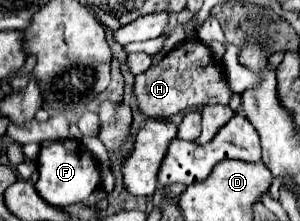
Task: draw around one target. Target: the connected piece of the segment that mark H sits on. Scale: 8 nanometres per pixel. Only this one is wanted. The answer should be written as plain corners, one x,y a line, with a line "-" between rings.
189,40
171,50
157,66
151,66
143,76
135,76
133,92
141,116
167,120
187,108
205,104
229,104
229,86
221,66
213,60
211,52
199,40

